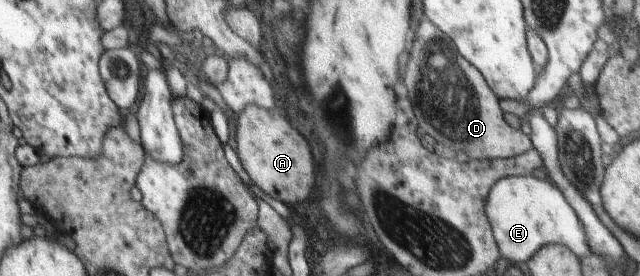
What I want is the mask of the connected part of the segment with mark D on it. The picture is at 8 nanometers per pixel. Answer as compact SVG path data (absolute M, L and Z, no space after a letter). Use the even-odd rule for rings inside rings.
M421 20L415 28L403 80L409 84L415 118L423 116L429 126L447 138L439 144L465 152L469 160L507 159L532 148L528 136L505 123L498 99L481 74L454 51L453 42L429 20Z

